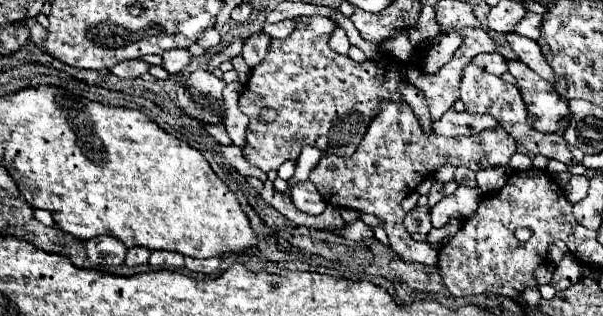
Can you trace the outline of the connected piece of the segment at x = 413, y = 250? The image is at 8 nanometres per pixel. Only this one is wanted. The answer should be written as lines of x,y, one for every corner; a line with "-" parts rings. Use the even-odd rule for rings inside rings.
383,100
379,104
379,114
371,118
371,124
351,158
339,158
335,154
323,154
309,180
317,186
323,200
337,208
351,208
357,212
375,214
385,220
385,232
389,236
391,248
407,262
437,264
437,252
429,250
425,242
415,242
403,228
405,212
401,200
415,192
425,176
439,170
443,164
467,166
479,172
487,166
507,166
509,158
515,154
517,142
503,128
487,128
477,136
463,138
443,138
431,134
427,138
405,102

